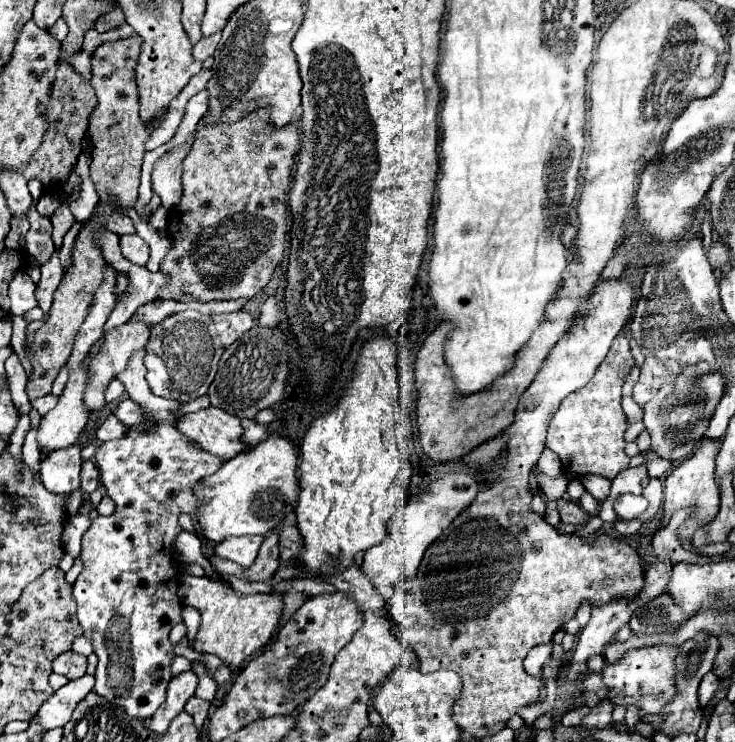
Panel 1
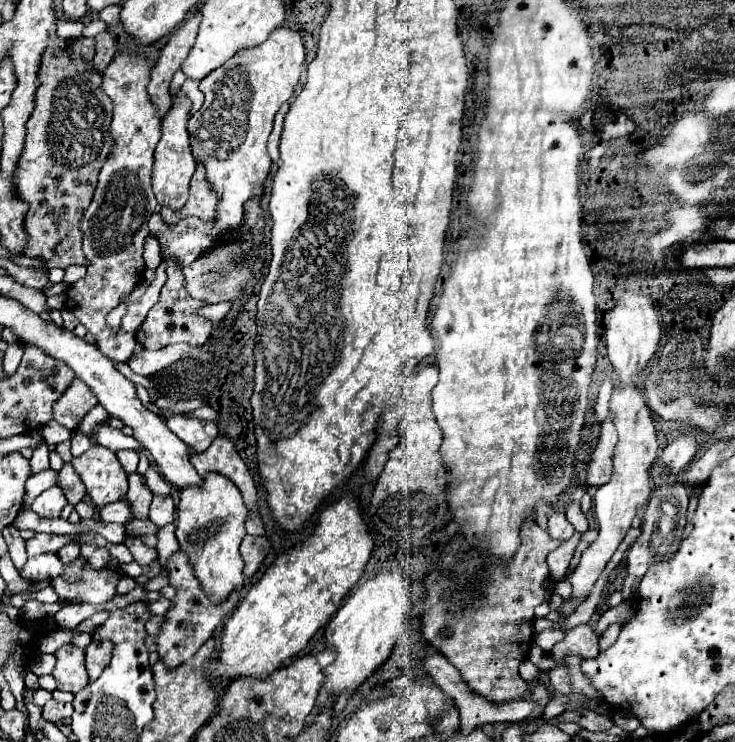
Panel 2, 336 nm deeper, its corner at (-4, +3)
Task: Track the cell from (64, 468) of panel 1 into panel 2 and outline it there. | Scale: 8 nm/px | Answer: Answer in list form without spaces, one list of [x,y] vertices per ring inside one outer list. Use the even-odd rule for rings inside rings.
[[[51,486],[49,490],[45,490],[31,506],[31,510],[39,516],[39,518],[59,518],[63,506],[67,504],[65,494],[61,494],[59,486]]]

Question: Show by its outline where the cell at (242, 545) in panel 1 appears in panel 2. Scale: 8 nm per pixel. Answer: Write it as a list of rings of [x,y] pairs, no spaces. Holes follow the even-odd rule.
[[[245,536],[239,552],[241,552],[243,562],[245,562],[243,574],[253,576],[269,552],[269,540],[265,536]]]

